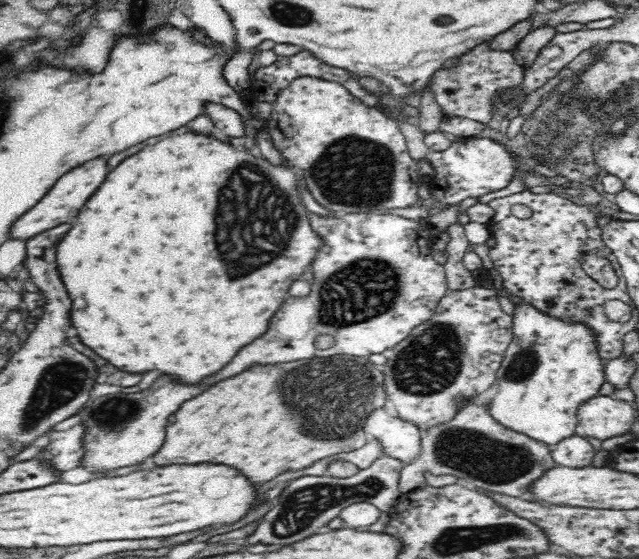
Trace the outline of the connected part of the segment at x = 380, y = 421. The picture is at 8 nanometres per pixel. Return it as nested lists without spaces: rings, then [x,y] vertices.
[[[376,408],[365,420],[364,432],[379,440],[383,454],[407,464],[420,456],[421,437],[417,428],[398,415],[391,416],[383,408]]]

